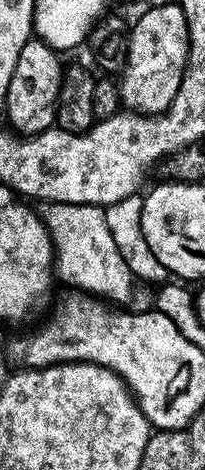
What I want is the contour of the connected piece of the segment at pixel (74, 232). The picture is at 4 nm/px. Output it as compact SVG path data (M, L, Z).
M48 203L41 208L40 214L54 242L53 270L57 278L59 275L74 286L71 288L101 297L111 304L129 304L136 288L136 275L117 249L112 230L105 221L105 210L87 203Z

